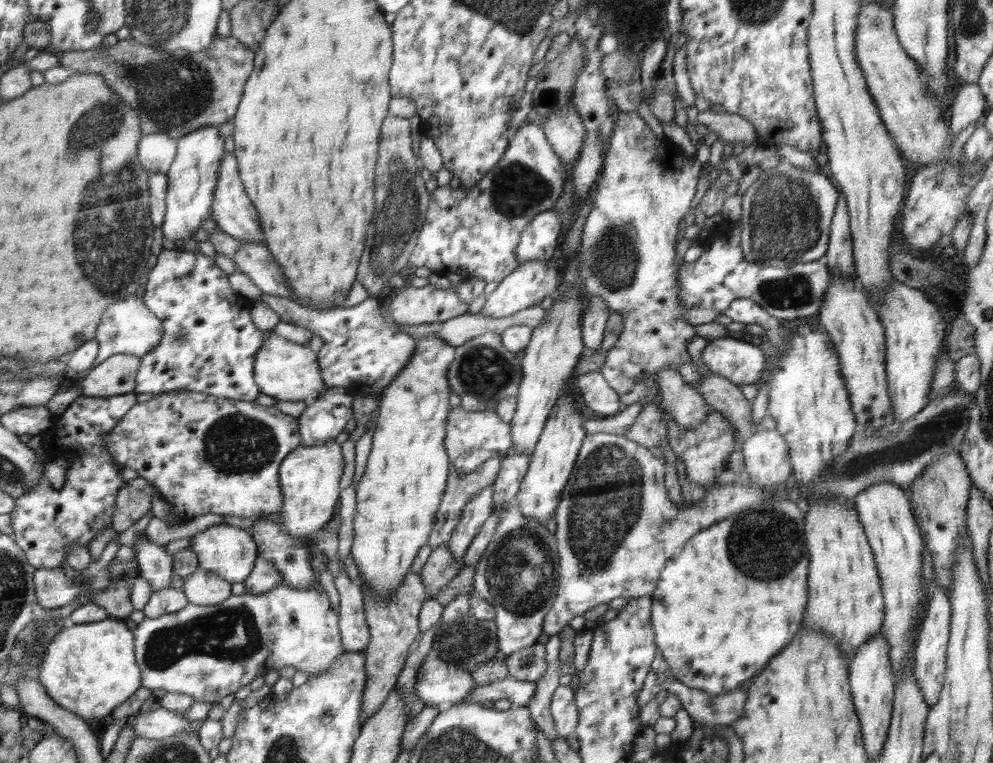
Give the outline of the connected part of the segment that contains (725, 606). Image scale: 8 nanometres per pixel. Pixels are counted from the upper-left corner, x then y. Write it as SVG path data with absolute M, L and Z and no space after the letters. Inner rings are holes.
M780 494L778 496L763 496L761 502L758 502L756 506L746 508L744 511L740 511L738 515L733 514L698 531L698 534L685 542L684 548L678 553L678 556L674 560L668 560L666 566L661 569L656 591L651 595L650 620L655 632L655 646L668 663L669 674L674 674L674 680L680 681L690 688L703 690L708 694L726 694L740 689L742 682L754 678L799 631L803 623L804 608L806 608L808 601L808 571L809 554L805 533L805 511L789 496Z

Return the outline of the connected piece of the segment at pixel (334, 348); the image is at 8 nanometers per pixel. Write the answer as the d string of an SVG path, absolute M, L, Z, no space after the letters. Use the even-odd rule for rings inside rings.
M263 293L260 302L279 314L280 321L307 328L322 338L324 344L317 356L325 388L362 390L364 394L382 394L386 386L408 364L417 340L397 329L397 323L379 309L380 299L368 297L349 308L317 309L295 300Z

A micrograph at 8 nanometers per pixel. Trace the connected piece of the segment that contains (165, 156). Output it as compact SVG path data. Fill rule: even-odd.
M167 133L144 134L138 143L140 165L151 174L166 175L176 157L176 146L177 140L170 138Z

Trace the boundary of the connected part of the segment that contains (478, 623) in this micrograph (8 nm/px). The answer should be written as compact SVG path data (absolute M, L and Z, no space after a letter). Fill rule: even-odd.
M468 614L462 616L462 619L442 625L436 631L434 644L439 650L439 658L444 662L472 672L487 661L493 660L498 653L496 630L493 621L477 620L472 614Z

